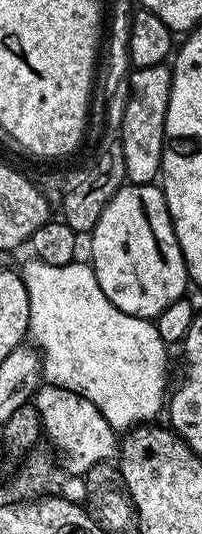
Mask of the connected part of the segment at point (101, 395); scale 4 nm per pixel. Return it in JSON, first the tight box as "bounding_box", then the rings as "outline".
{"bounding_box":[22,260,169,432],"outline":[[[29,260],[29,262],[25,264],[24,270],[22,269],[22,277],[26,284],[26,296],[30,300],[28,338],[30,339],[31,345],[35,347],[39,353],[42,363],[43,381],[50,386],[61,386],[70,392],[78,392],[78,396],[90,400],[90,404],[94,404],[94,408],[98,408],[98,412],[102,412],[102,416],[106,416],[106,420],[112,425],[113,430],[117,432],[127,432],[131,430],[133,426],[151,423],[153,419],[155,419],[152,417],[154,417],[159,410],[161,413],[161,411],[165,409],[166,390],[164,394],[164,385],[168,382],[169,347],[162,340],[162,336],[158,336],[158,328],[156,327],[155,321],[151,318],[130,316],[126,312],[122,312],[122,308],[110,304],[110,300],[106,300],[106,292],[102,292],[98,280],[94,276],[92,267],[87,261],[77,260],[70,264],[55,266],[54,264]]]}

